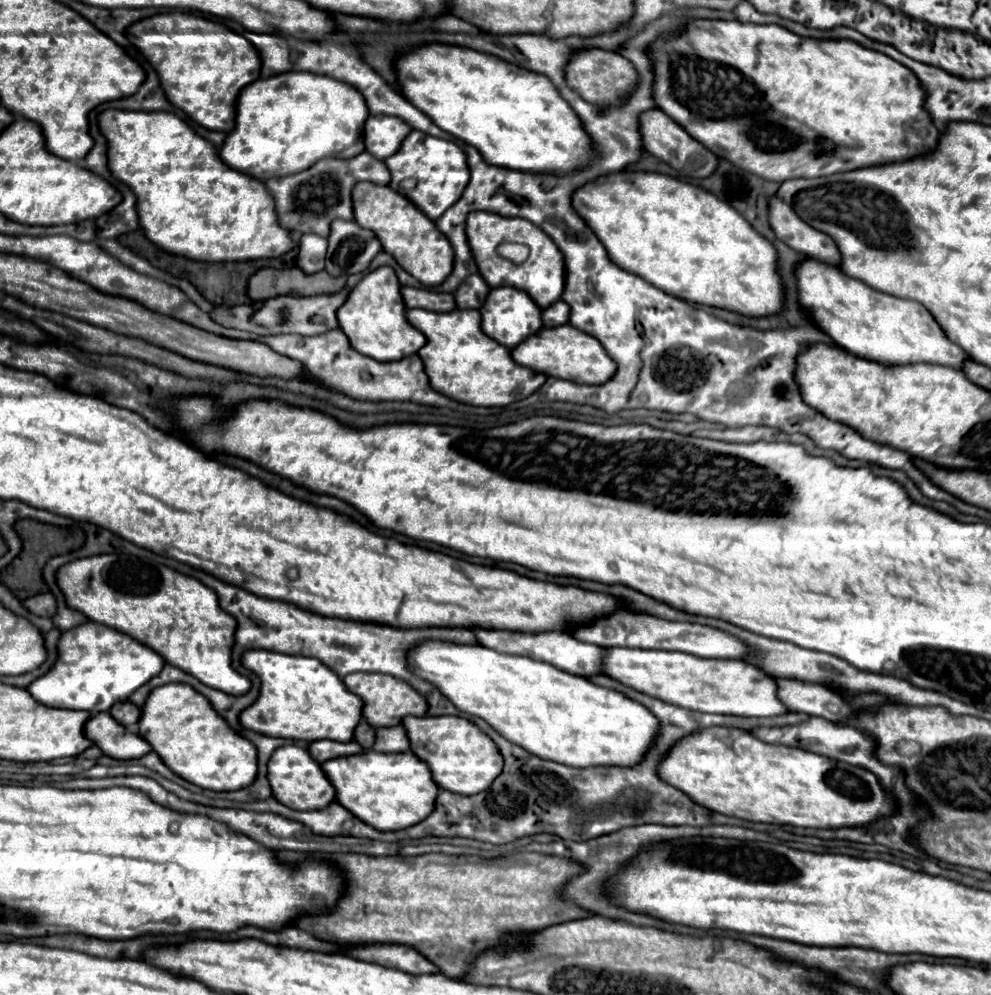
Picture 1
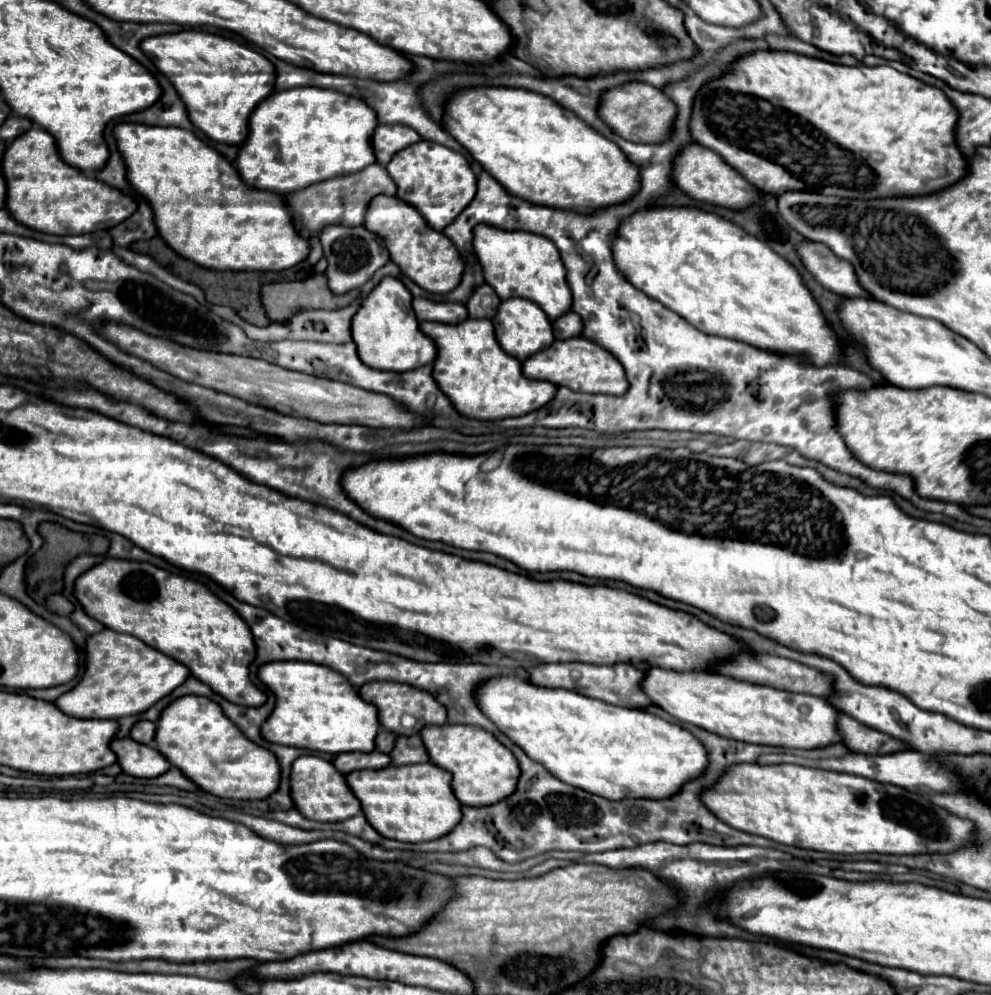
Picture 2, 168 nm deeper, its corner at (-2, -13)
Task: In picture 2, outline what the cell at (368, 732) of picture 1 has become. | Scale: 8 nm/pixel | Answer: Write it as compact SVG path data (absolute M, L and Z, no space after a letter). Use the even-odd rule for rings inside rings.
M380 730L378 736L376 736L376 740L374 740L376 742L376 750L388 754L392 750L392 746L394 746L394 740L396 740L394 734L390 734L388 730Z

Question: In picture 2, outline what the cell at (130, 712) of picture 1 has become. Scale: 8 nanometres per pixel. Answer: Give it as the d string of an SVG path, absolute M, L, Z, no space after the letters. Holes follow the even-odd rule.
M140 720L140 722L136 722L136 724L132 726L130 738L136 740L136 742L142 742L142 744L152 744L154 732L156 732L156 724L154 724L154 722Z

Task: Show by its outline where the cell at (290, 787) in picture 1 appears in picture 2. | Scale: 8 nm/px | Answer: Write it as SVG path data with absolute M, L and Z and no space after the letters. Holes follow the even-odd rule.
M306 754L294 760L292 772L290 772L290 790L292 790L292 802L294 808L310 820L318 822L342 822L360 812L360 802L348 788L344 774L338 774L332 766L332 762L322 760L318 756Z

